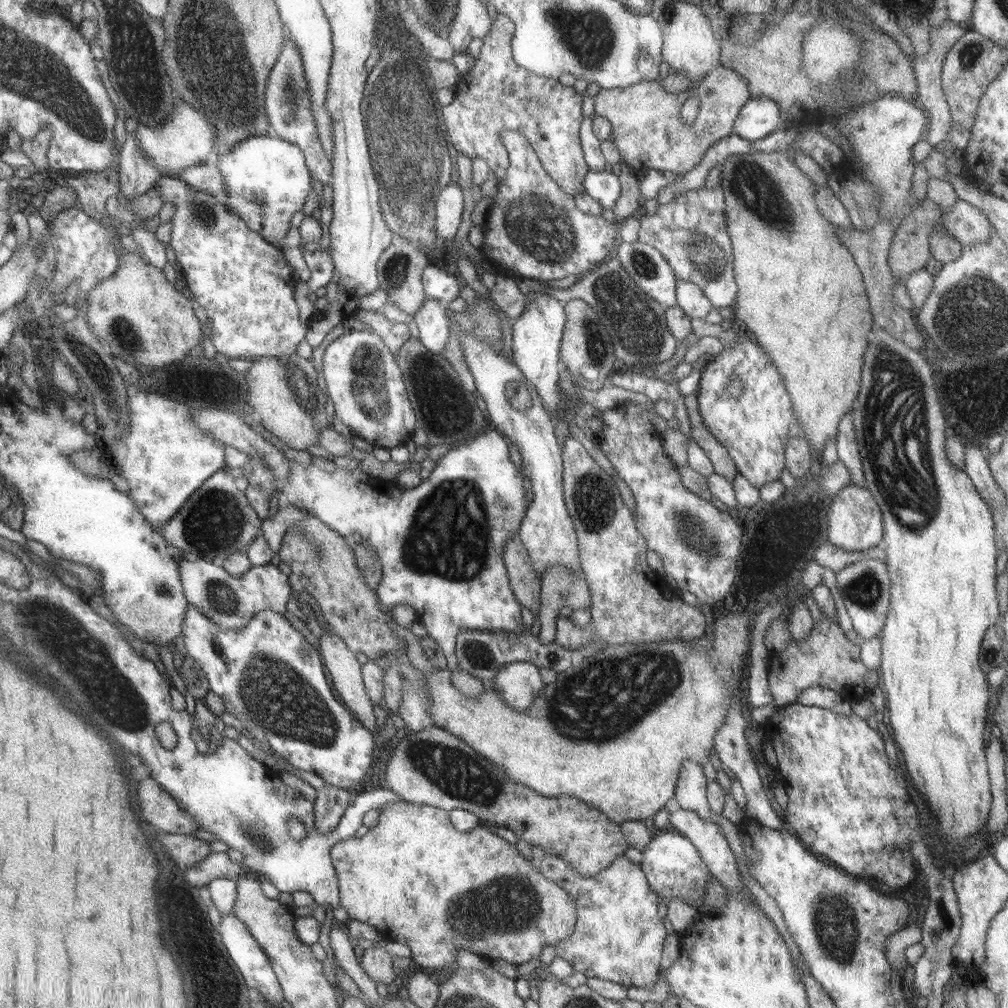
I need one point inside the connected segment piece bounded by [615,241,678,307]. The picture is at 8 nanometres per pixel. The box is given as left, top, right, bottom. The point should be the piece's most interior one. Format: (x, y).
(650, 269)

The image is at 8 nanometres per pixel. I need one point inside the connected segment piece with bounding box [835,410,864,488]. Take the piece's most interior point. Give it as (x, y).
(847, 447)

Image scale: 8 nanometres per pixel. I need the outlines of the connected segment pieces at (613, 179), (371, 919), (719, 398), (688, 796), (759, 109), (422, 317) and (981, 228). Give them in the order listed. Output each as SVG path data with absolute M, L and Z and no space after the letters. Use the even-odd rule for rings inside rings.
M589 170L584 179L584 192L598 201L604 209L614 208L620 190L620 180L611 172Z
M406 801L389 802L379 813L374 828L370 828L361 838L354 836L335 844L331 850L331 857L339 877L343 919L364 921L365 924L378 930L382 937L408 945L415 968L422 966L423 969L430 969L430 972L448 972L457 966L460 951L470 951L489 961L504 960L518 966L532 958L538 959L545 946L556 947L562 941L566 941L575 932L575 926L578 924L578 913L567 889L563 889L555 881L548 880L548 877L538 872L512 844L508 844L506 840L496 835L494 829L481 823L470 832L460 832L451 823L450 812L435 806L412 804Z
M738 332L740 343L736 347L725 348L716 357L710 356L700 364L701 379L697 390L699 413L710 435L728 449L728 455L734 461L738 473L750 481L752 486L759 489L763 484L778 481L784 466L784 448L788 444L788 432L794 424L795 412L786 384L782 384L781 372L776 370L768 354L747 332ZM739 377L745 382L745 390L740 396L731 396L725 392L730 379Z
M685 760L684 767L681 767L679 775L675 804L680 809L695 812L702 820L719 824L724 828L724 832L734 836L734 832L736 832L734 823L732 824L728 819L718 818L718 813L711 811L707 801L707 784L709 782L702 769L703 765L691 762L691 760Z
M752 98L741 106L734 121L734 134L752 142L766 138L780 124L780 107L776 101L766 98Z
M428 298L414 316L419 341L432 354L442 354L451 331L446 309L447 303Z
M960 199L952 205L950 212L941 216L940 221L942 229L955 236L963 247L987 240L993 229L981 210Z

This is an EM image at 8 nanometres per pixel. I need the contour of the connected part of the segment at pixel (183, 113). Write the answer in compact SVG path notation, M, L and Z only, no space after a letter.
M178 104L176 110L170 114L170 120L163 122L156 128L139 125L135 130L135 137L139 140L139 147L143 154L156 165L163 175L180 178L185 168L192 168L197 164L205 164L205 157L209 152L216 150L216 141L219 134L215 134L215 128L204 112L194 110L188 104Z

